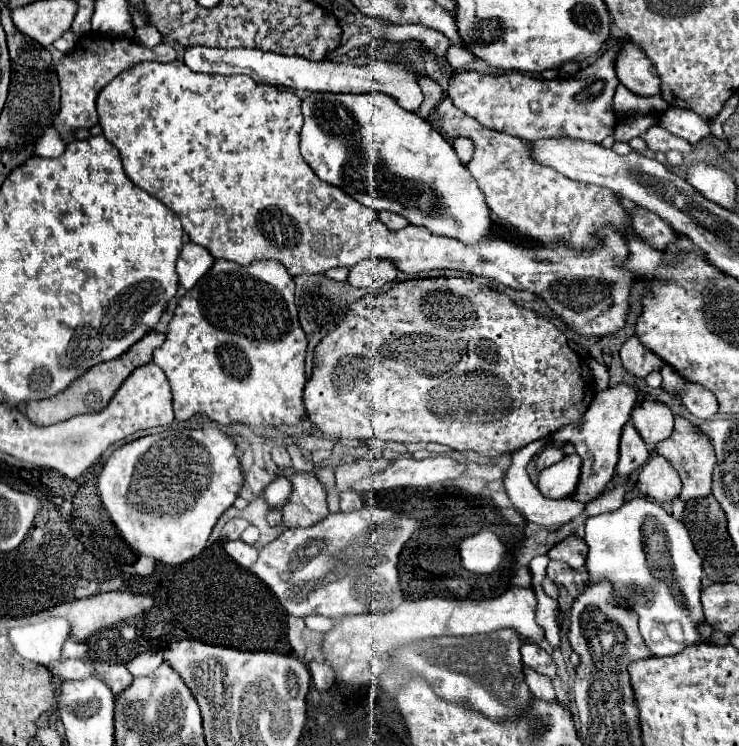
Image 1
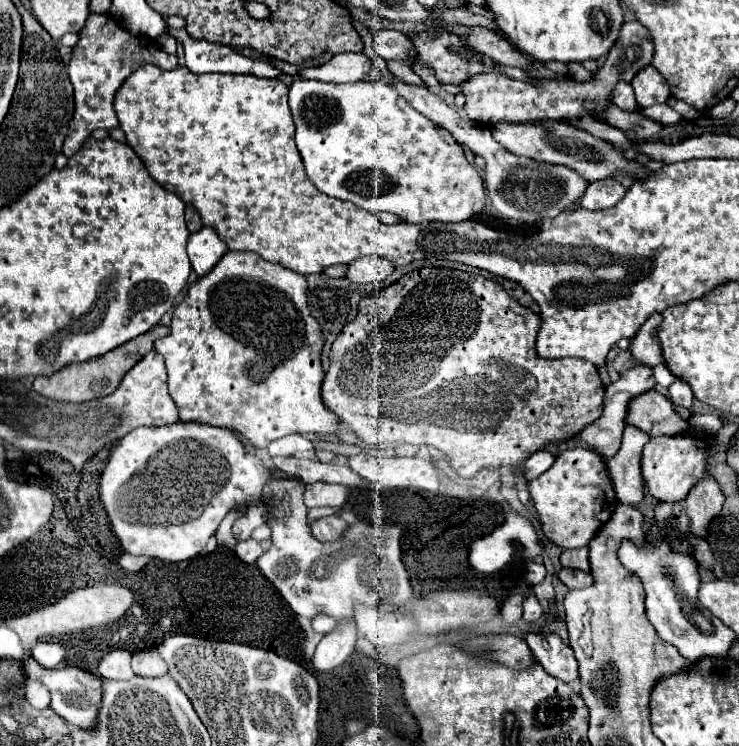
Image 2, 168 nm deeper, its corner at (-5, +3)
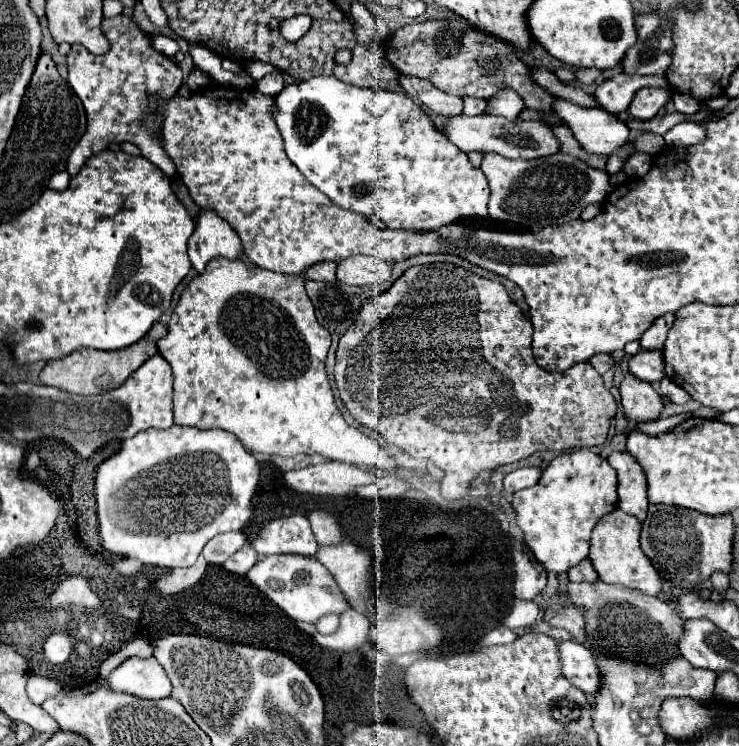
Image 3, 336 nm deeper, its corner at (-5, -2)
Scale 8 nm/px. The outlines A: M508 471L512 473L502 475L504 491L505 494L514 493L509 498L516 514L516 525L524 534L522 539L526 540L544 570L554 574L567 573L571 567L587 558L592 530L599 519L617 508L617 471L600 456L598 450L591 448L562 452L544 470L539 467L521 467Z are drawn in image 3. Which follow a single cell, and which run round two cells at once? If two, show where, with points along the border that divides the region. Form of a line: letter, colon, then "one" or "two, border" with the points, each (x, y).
A: two, border (542, 470), (535, 483), (514, 493)

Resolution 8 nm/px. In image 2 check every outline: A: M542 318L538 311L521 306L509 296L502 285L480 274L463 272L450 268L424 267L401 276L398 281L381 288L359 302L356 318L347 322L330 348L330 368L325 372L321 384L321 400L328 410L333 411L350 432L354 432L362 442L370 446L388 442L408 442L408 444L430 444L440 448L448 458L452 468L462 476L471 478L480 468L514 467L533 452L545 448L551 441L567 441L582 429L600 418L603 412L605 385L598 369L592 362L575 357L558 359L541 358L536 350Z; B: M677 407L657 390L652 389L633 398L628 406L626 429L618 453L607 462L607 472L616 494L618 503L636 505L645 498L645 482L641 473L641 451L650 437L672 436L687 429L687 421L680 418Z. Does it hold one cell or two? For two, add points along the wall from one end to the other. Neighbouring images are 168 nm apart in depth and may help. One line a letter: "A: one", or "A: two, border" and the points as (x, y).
A: one
B: two, border (627, 425), (631, 424), (651, 436)

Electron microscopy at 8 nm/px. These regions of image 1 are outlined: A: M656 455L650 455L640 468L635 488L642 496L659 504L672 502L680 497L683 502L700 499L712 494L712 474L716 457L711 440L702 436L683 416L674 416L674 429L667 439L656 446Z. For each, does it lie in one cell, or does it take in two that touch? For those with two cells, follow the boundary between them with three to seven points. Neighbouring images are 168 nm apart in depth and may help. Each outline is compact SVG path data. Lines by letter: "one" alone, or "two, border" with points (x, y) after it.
A: two, border (657, 454), (659, 453), (678, 475), (681, 481), (680, 496)

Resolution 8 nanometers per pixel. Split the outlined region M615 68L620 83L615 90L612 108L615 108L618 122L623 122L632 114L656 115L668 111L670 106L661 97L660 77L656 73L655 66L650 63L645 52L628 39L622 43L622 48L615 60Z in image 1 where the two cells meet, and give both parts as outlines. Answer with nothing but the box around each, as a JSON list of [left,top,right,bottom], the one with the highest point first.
[[615,39,660,97],[612,82,669,122]]

